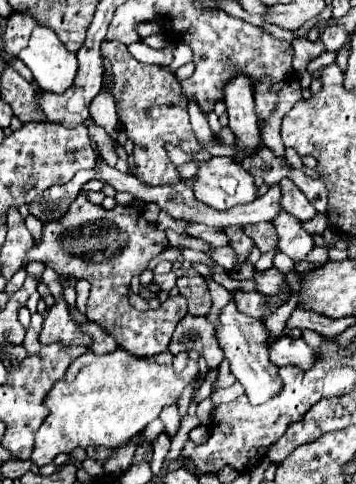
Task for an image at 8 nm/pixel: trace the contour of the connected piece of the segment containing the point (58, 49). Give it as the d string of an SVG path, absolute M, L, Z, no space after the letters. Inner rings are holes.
M36 26L32 30L28 46L20 50L18 58L32 70L38 88L46 92L66 92L78 70L76 54L68 52L58 36L46 26Z

